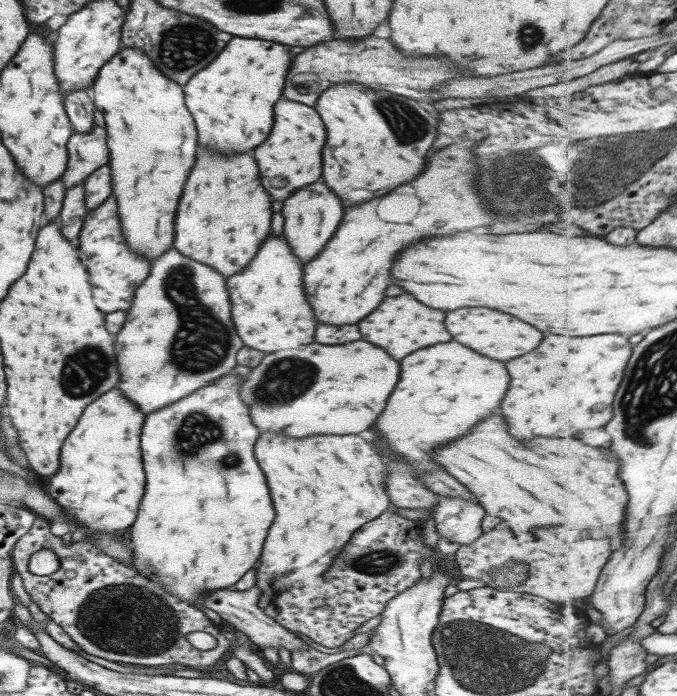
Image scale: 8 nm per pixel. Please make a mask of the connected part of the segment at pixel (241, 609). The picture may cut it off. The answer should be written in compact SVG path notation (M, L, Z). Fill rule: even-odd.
M257 585L241 591L237 591L235 588L217 589L207 593L202 598L202 604L207 613L211 614L220 623L227 623L231 629L239 630L259 650L265 648L275 648L275 650L285 648L290 654L307 650L309 647L297 638L296 634L281 627L277 621L265 615L257 607L257 601L262 597L261 593L262 590Z

